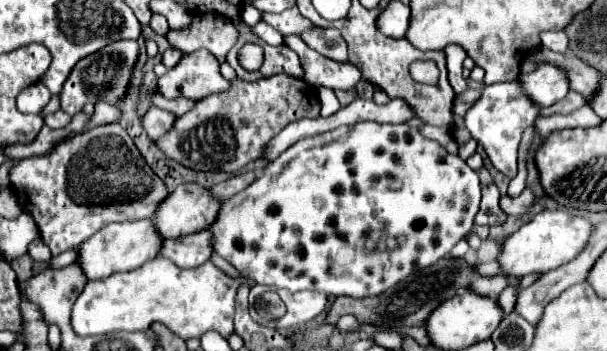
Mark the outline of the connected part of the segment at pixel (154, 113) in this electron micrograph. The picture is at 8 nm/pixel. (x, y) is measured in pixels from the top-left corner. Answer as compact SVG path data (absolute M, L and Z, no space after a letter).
M148 108L148 112L142 116L142 126L146 130L146 134L156 140L160 138L162 134L166 134L174 122L174 114L166 112L166 110L160 110L160 108Z

